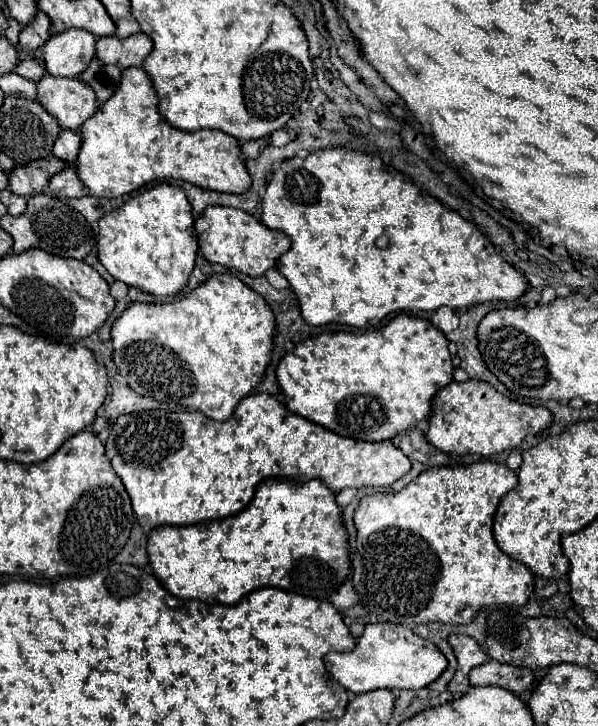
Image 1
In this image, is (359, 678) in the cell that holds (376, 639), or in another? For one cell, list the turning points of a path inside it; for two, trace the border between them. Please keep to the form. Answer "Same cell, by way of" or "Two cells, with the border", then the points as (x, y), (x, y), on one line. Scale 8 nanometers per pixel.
Same cell, by way of (372, 669)

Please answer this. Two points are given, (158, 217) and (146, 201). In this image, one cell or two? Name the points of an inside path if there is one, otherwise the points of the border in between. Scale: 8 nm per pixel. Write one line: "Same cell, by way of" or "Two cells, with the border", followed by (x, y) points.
Same cell, by way of (152, 210)

